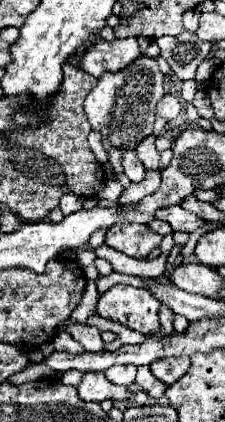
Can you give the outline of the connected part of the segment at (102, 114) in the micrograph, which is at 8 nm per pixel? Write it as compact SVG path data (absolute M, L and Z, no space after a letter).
M141 56L121 72L103 72L97 80L97 86L85 98L85 112L93 130L99 130L105 136L105 148L113 166L121 166L123 152L137 148L139 140L153 132L155 106L163 94L163 74L157 60L149 56Z

